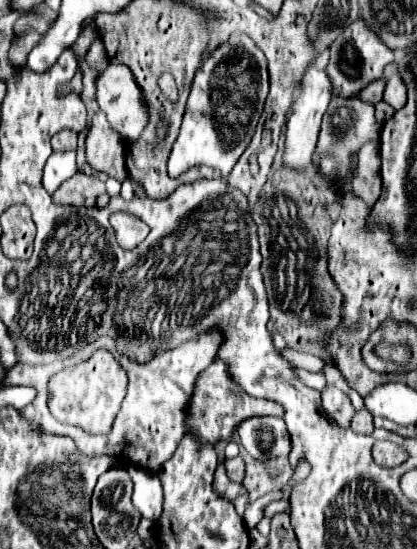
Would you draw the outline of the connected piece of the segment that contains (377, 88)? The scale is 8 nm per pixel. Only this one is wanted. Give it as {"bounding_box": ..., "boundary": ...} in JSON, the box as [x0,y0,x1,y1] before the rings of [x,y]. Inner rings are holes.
{"bounding_box":[354,79,385,105],"boundary":[[[383,79],[375,80],[354,97],[375,105],[382,100],[384,89],[385,81]]]}

